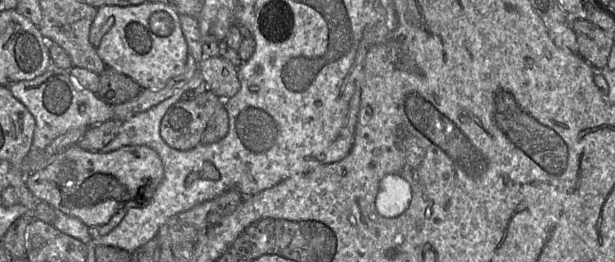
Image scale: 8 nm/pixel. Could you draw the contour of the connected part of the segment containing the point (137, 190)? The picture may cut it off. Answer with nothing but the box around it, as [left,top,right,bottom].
[26,144,164,228]

